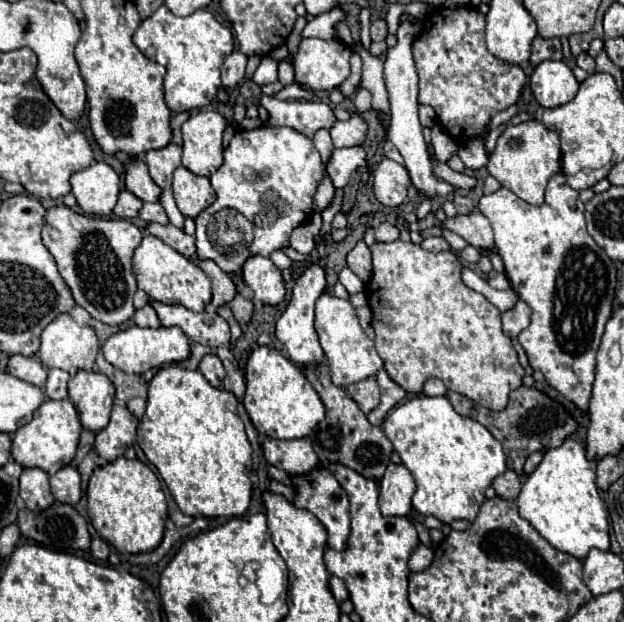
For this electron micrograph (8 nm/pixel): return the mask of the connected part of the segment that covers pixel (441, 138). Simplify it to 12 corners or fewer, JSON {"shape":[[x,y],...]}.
{"shape":[[441,125],[431,127],[431,145],[439,161],[457,153]]}

